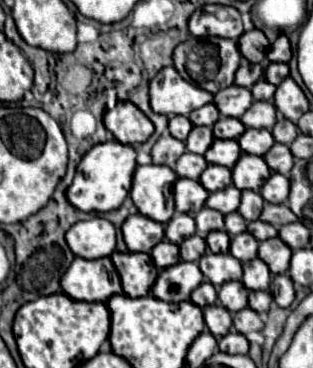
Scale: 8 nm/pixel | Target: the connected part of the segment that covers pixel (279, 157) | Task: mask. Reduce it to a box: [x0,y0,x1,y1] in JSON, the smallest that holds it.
[264,143,294,175]

